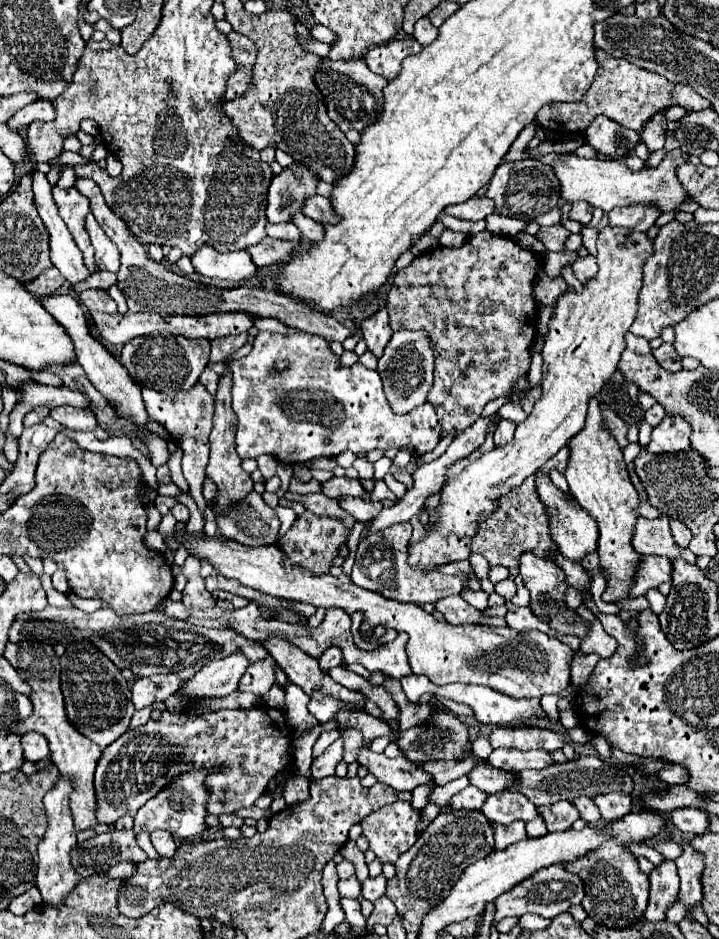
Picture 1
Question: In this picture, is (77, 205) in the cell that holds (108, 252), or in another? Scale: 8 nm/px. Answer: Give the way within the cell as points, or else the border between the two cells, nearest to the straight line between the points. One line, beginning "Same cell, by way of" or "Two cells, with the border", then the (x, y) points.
Two cells, with the border (91, 212), (86, 217), (85, 226), (86, 231), (90, 234), (91, 244), (94, 246), (95, 249), (94, 259), (95, 264), (98, 266), (99, 270)

